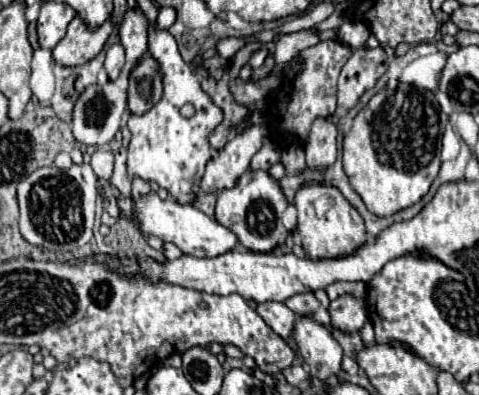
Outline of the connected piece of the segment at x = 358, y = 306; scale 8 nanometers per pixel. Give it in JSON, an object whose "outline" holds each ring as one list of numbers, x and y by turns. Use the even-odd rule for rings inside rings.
{"outline":[[341,295,339,299,331,301,329,313,331,313,331,325,347,333,359,331,367,321,365,299,359,299,355,295]]}

